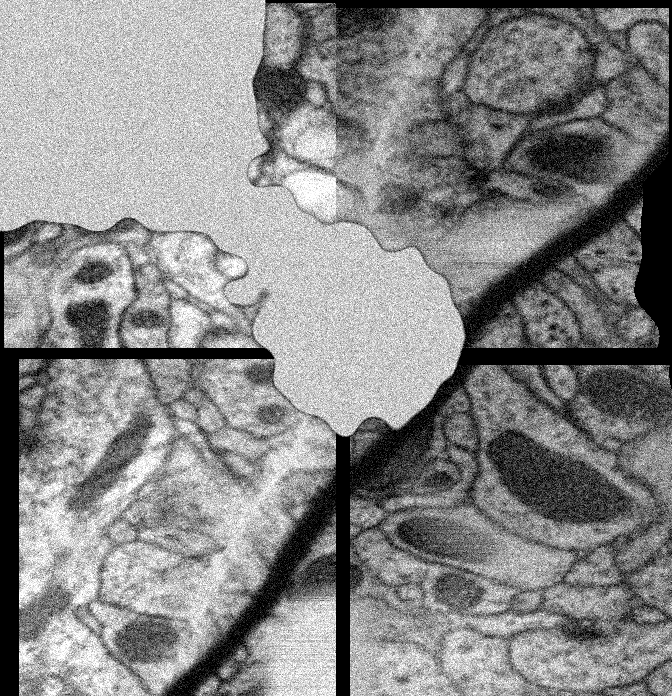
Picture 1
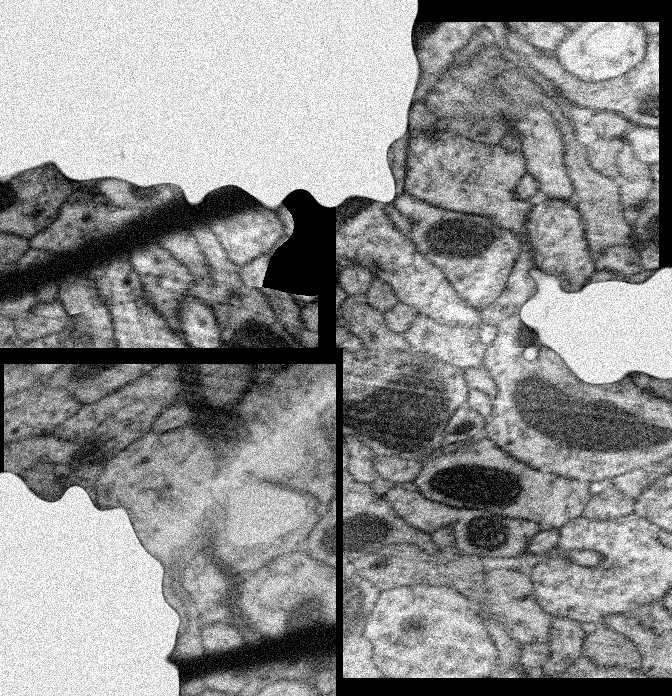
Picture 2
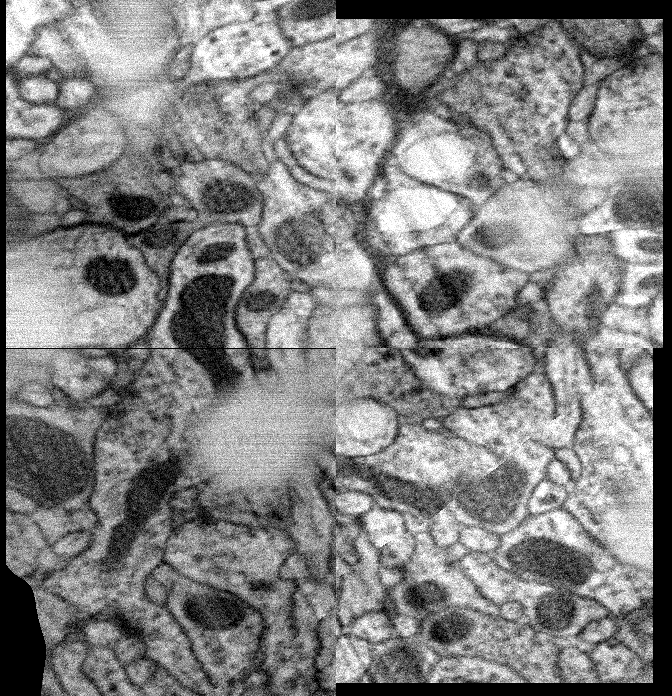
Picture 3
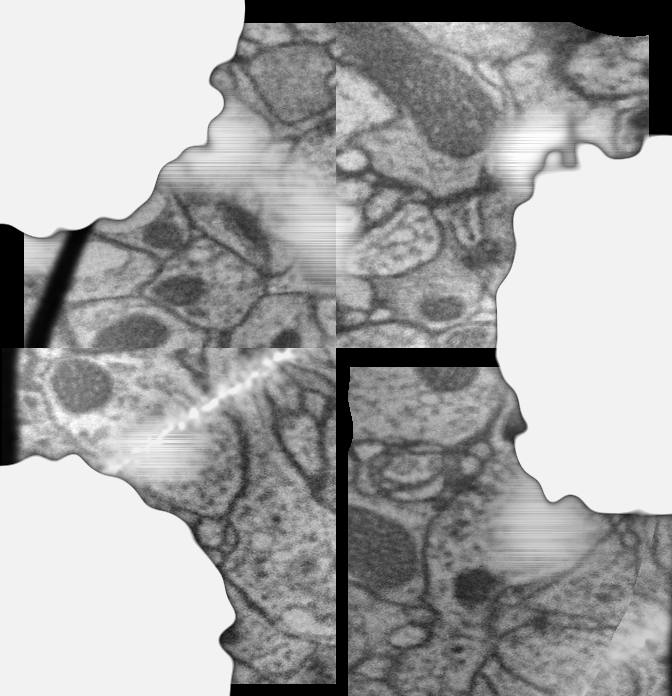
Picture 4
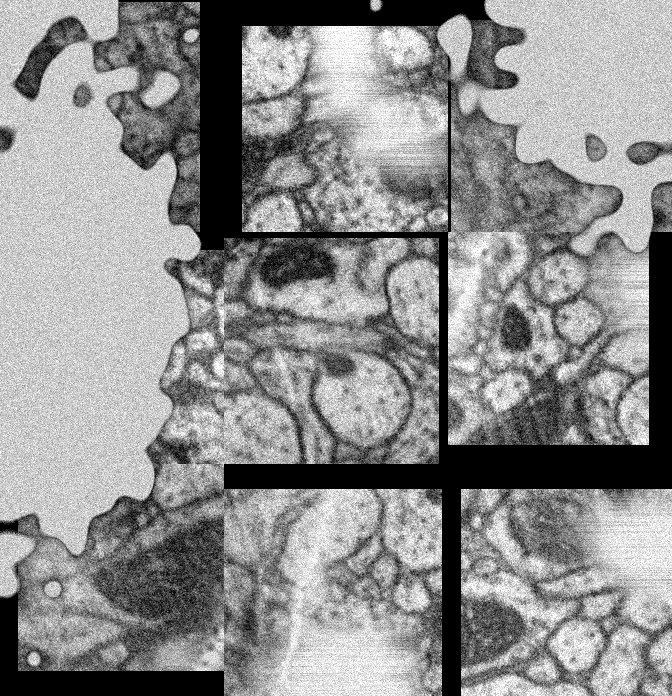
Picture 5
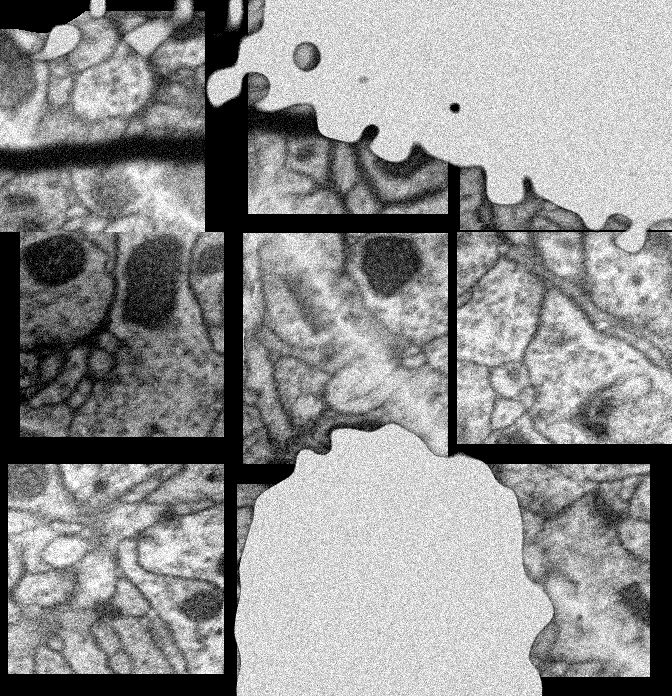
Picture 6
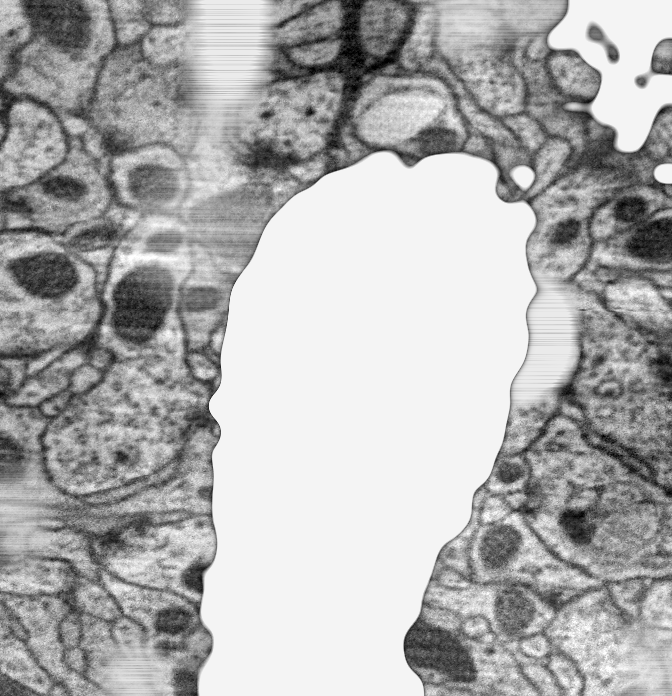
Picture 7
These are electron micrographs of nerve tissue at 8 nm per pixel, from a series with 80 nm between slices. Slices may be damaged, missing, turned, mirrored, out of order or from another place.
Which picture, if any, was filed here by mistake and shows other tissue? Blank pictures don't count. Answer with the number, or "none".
5

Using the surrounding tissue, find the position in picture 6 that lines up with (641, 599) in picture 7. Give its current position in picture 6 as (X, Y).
(628, 495)

